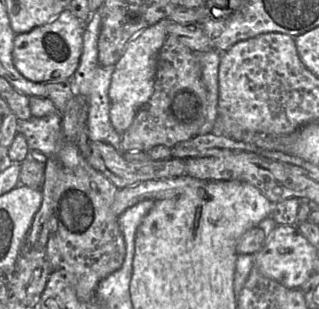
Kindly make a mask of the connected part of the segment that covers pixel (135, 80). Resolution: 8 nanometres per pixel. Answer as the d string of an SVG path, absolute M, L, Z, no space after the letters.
M164 18L136 34L114 65L109 88L110 121L119 134L123 134L130 127L138 111L153 94L158 54L167 37L167 27L170 23L171 20Z

